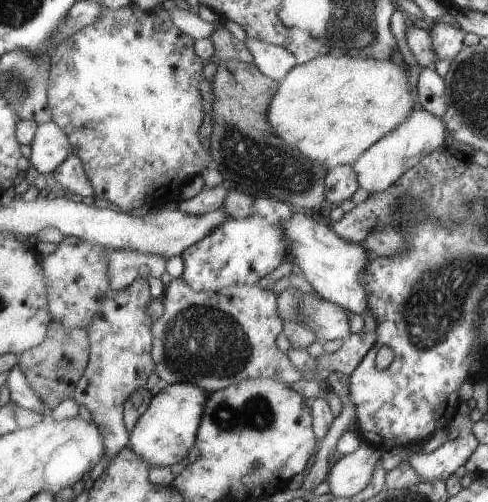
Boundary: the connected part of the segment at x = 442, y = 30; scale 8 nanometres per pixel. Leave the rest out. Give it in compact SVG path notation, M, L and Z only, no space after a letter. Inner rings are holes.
M436 18L434 27L428 33L432 39L432 44L435 46L438 60L452 60L459 56L460 49L463 49L465 45L464 40L467 35L460 27L444 23L439 18Z

